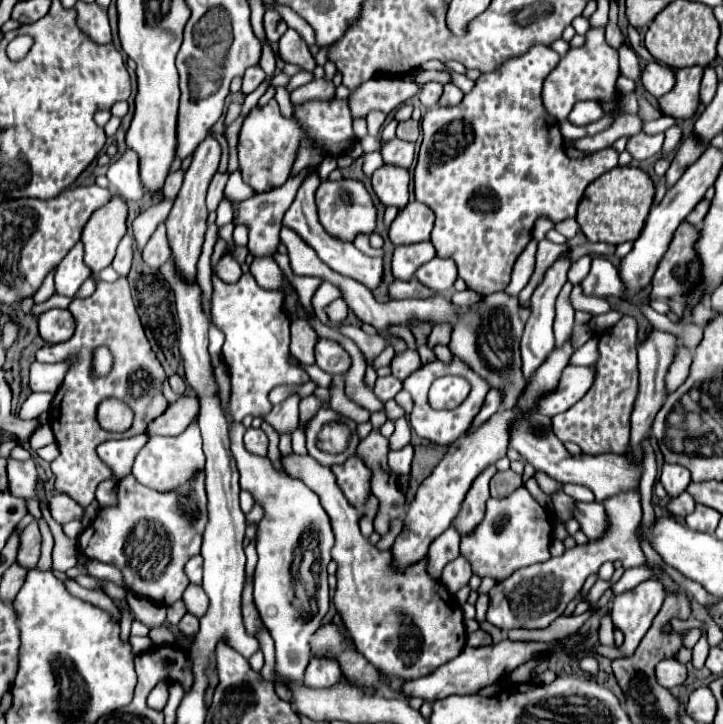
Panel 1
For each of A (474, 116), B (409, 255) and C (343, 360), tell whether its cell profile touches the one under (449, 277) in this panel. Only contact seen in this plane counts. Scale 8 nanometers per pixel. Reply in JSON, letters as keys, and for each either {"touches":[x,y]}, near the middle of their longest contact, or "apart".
{"A":{"touches":[452,261]},"B":{"touches":[422,265]},"C":"apart"}

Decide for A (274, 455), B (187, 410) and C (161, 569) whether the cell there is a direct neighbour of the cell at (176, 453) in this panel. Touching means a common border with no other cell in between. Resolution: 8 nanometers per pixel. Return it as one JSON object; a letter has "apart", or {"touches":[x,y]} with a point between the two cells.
{"A":"apart","B":{"touches":[173,435]},"C":{"touches":[159,489]}}

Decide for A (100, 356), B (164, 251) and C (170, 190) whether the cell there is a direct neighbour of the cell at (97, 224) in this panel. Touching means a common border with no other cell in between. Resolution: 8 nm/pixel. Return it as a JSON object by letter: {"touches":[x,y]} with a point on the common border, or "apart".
{"A":"apart","B":"apart","C":"apart"}

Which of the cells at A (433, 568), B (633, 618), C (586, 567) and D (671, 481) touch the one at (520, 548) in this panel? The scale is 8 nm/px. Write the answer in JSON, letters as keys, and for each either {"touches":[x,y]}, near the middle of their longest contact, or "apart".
{"A":{"touches":[459,544]},"B":"apart","C":{"touches":[524,567]},"D":"apart"}

